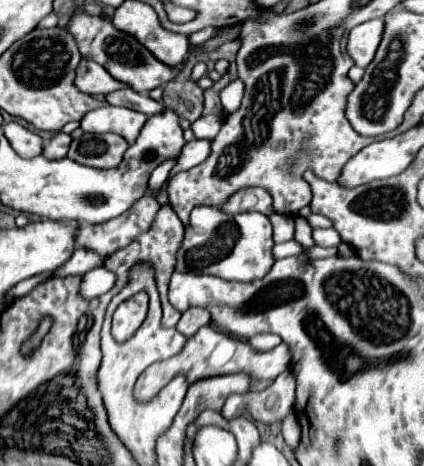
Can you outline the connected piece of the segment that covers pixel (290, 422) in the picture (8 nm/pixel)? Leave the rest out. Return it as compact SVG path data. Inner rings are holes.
M289 414L287 418L283 418L283 422L281 422L281 434L283 434L283 440L291 448L295 448L299 444L299 424L297 424L297 420L295 420L293 414Z

